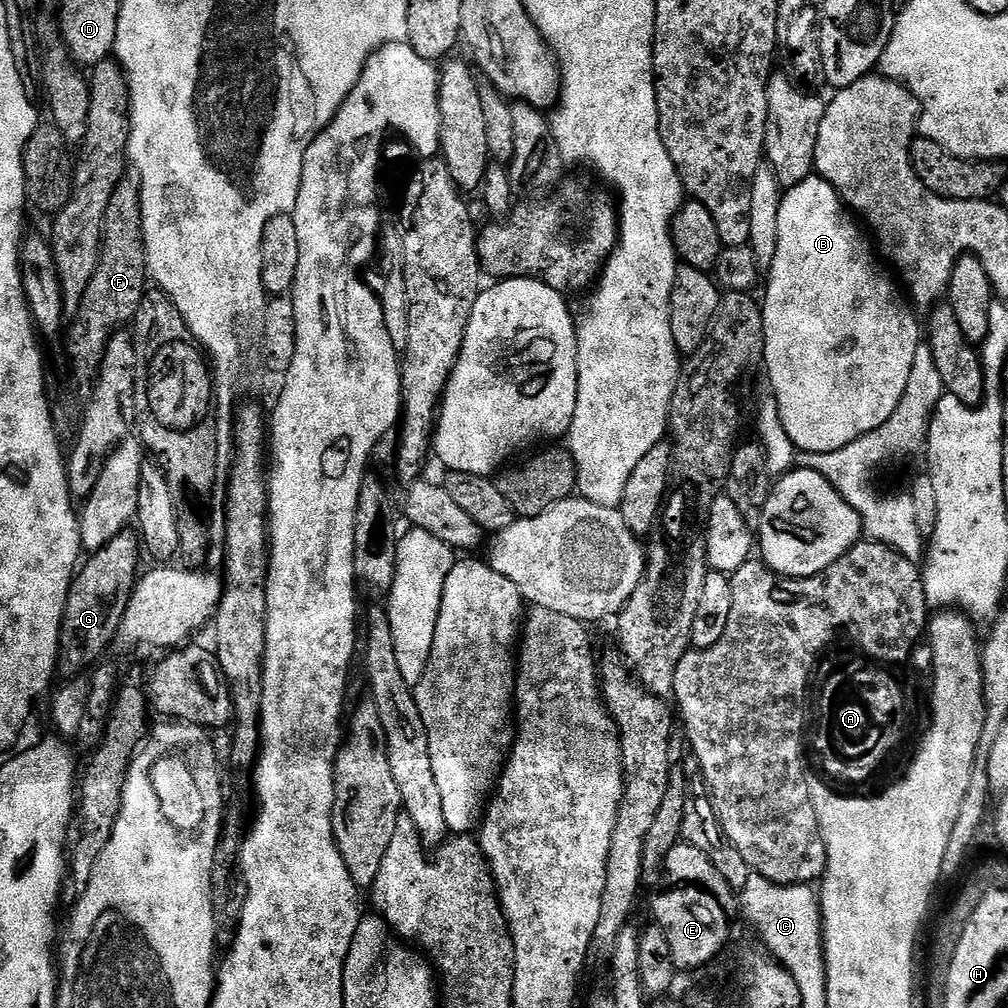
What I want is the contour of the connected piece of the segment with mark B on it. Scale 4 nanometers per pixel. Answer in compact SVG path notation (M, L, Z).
M815 174L807 176L802 182L789 187L781 198L781 209L778 212L778 248L772 267L766 272L768 289L762 296L764 309L764 359L763 367L768 367L768 380L772 383L770 392L776 396L782 426L785 427L793 446L800 452L826 452L829 448L841 448L848 441L857 440L882 426L898 410L902 398L906 394L906 382L910 382L910 369L914 366L914 353L922 343L922 324L916 321L917 313L913 305L906 299L905 293L898 287L897 281L884 273L885 265L878 259L877 249L873 241L864 237L865 229L854 219L840 195Z

